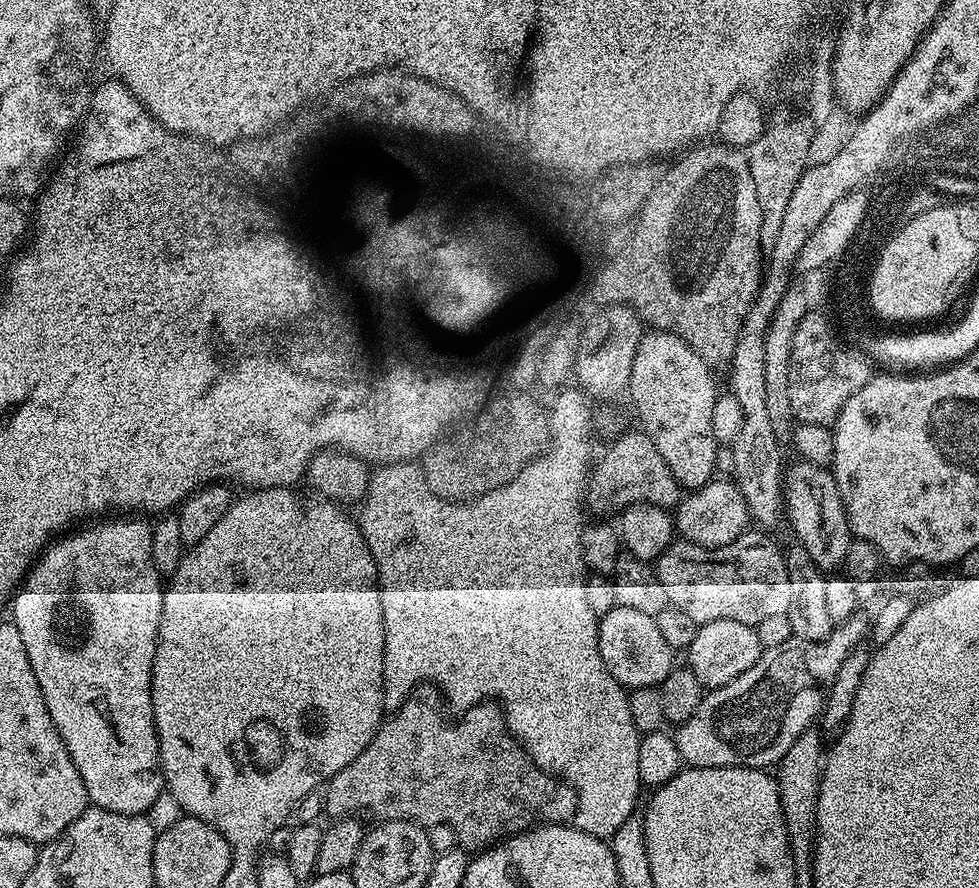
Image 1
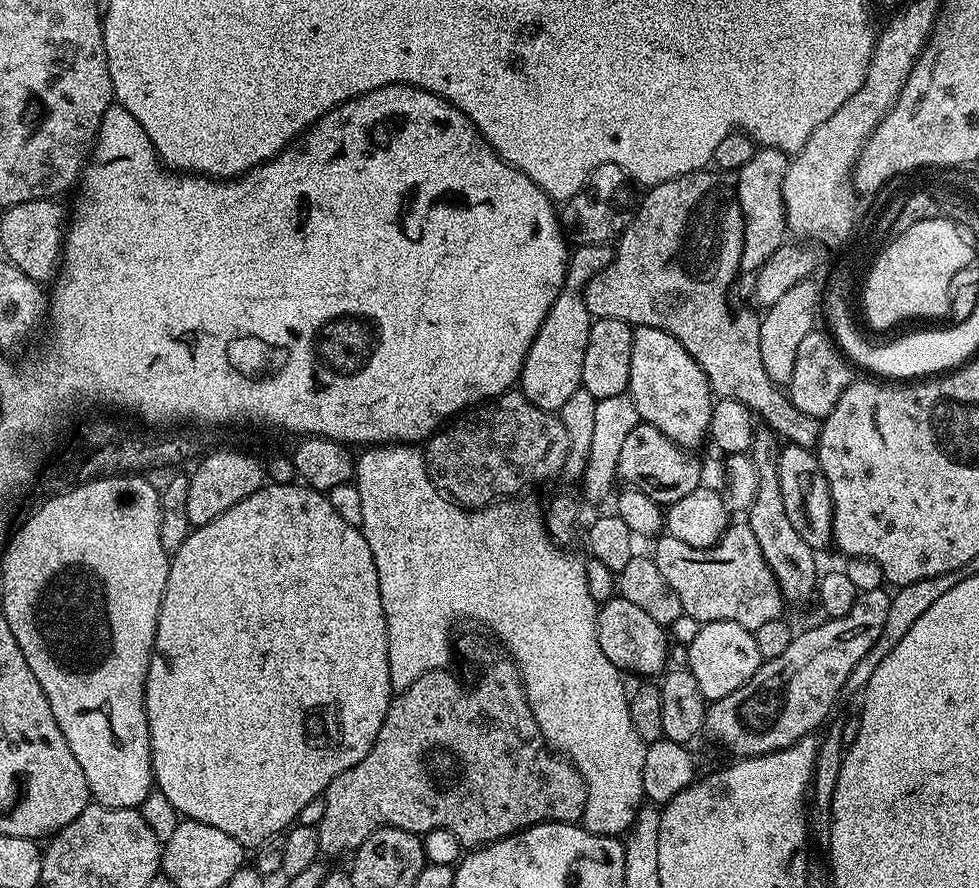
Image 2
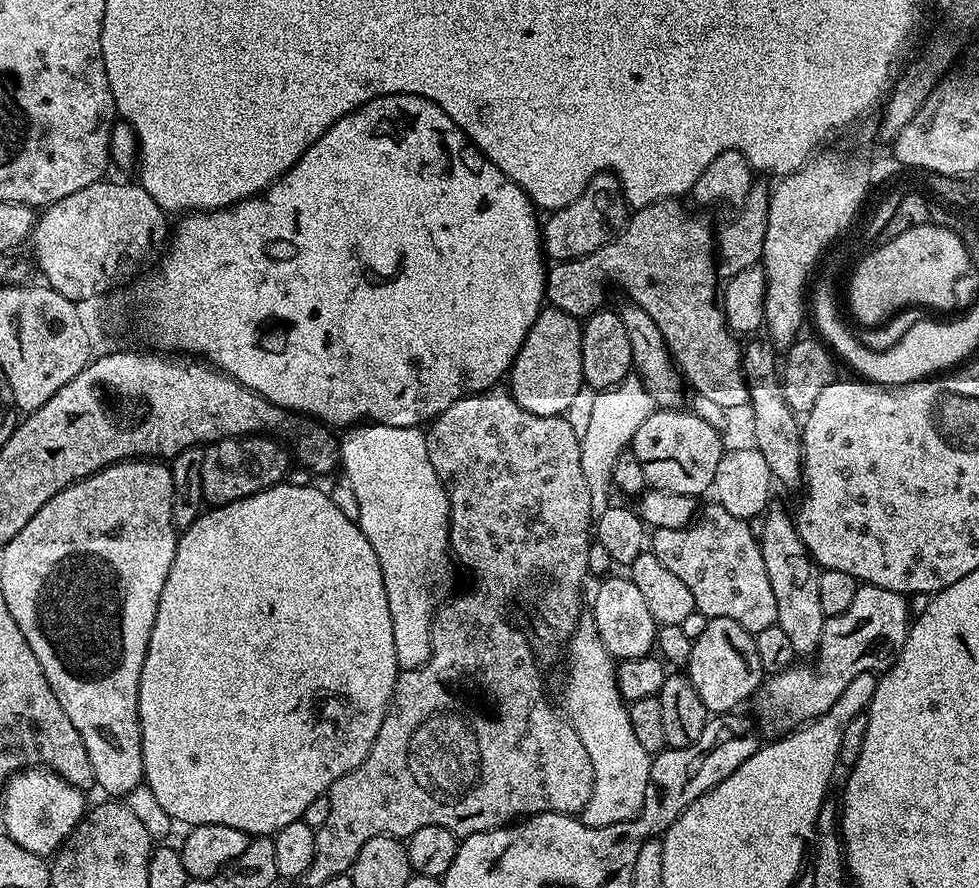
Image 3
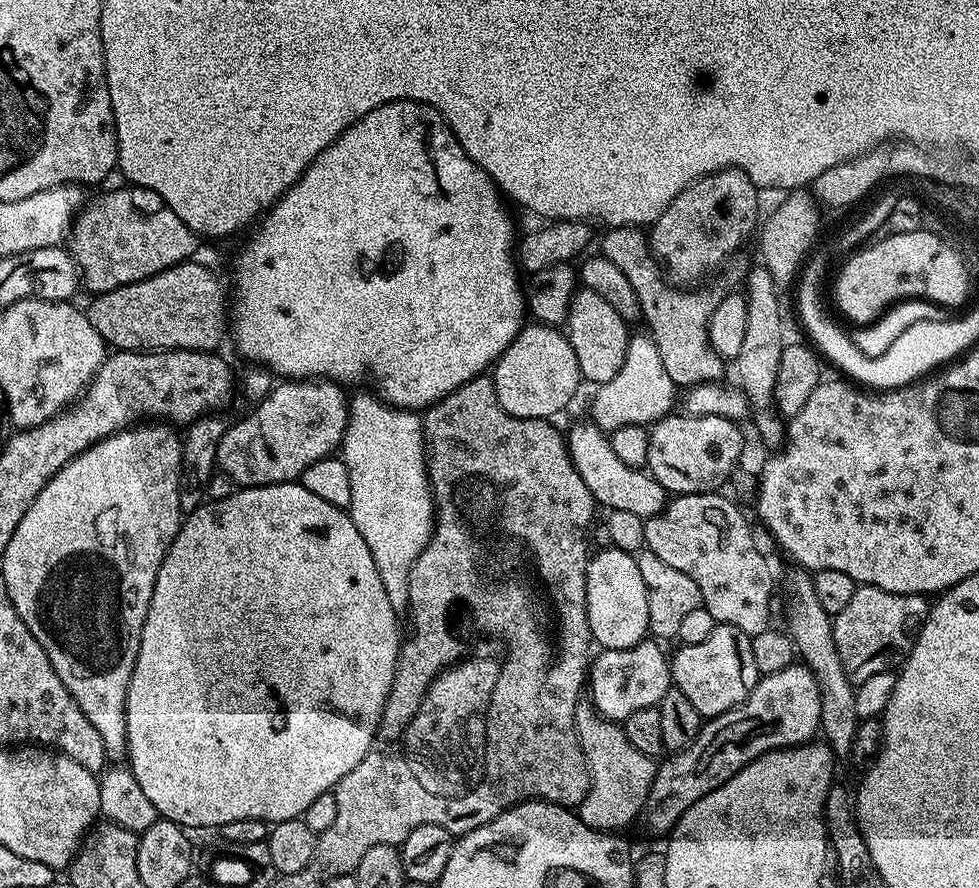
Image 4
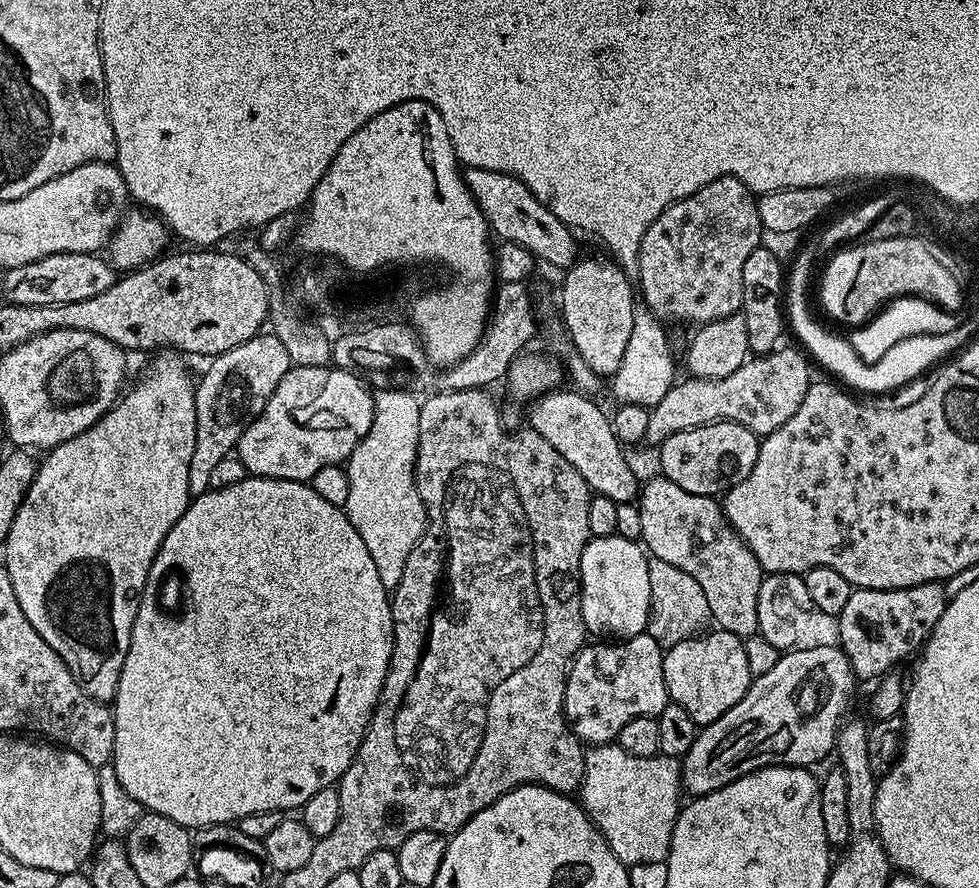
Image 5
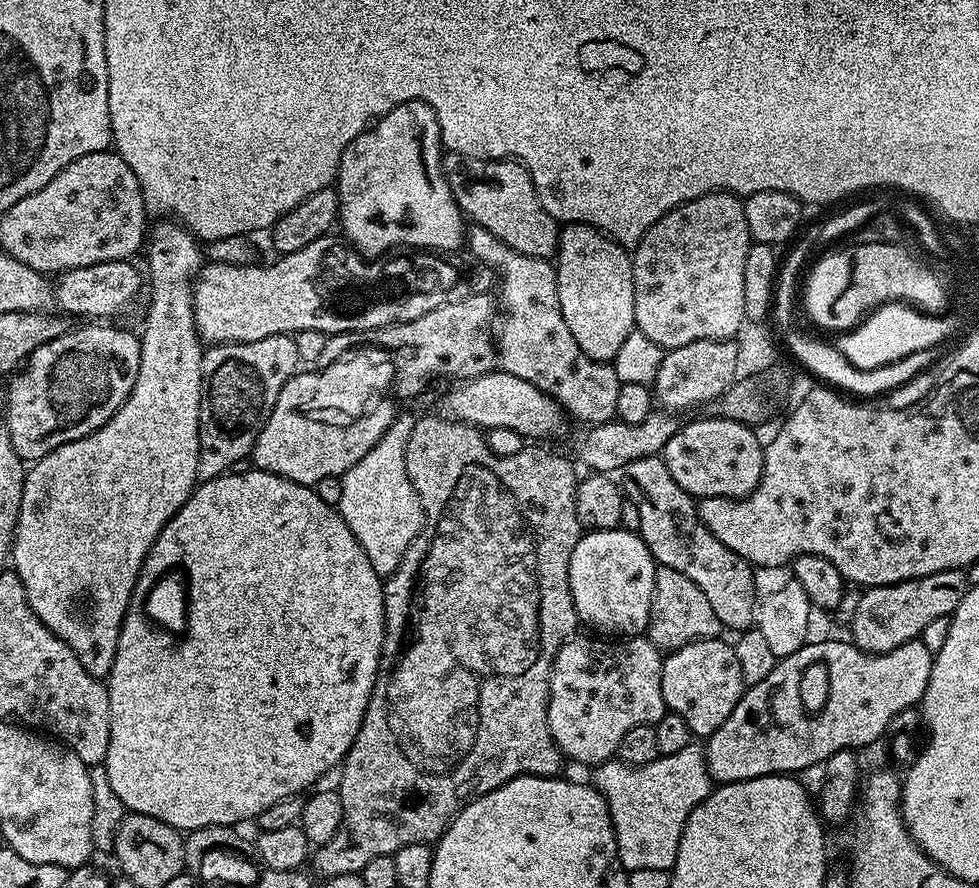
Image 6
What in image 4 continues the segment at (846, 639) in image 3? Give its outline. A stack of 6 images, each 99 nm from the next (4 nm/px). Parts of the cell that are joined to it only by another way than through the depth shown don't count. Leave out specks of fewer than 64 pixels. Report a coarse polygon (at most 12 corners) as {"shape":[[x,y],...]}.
{"shape":[[857,587],[832,621],[853,685],[910,654],[929,601]]}

